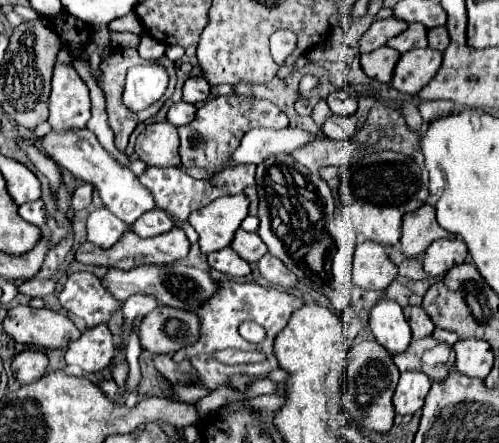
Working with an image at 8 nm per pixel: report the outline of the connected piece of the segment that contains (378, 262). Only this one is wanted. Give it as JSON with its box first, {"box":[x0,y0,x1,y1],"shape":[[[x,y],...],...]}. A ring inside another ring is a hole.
{"box":[353,242,397,290],"shape":[[[365,242],[353,258],[353,284],[363,290],[385,290],[397,276],[397,266],[385,256],[383,246]]]}

